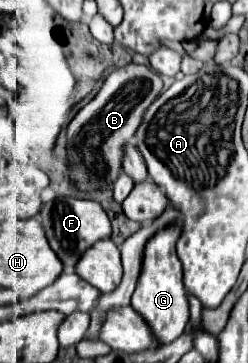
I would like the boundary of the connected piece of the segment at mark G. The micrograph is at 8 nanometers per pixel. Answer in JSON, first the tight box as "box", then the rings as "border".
{"box":[132,221,188,345],"border":[[[182,221],[170,223],[154,233],[144,247],[142,273],[132,295],[132,307],[150,323],[160,345],[172,343],[188,325],[188,295],[182,285],[182,263],[176,255],[176,241],[182,235]]]}

